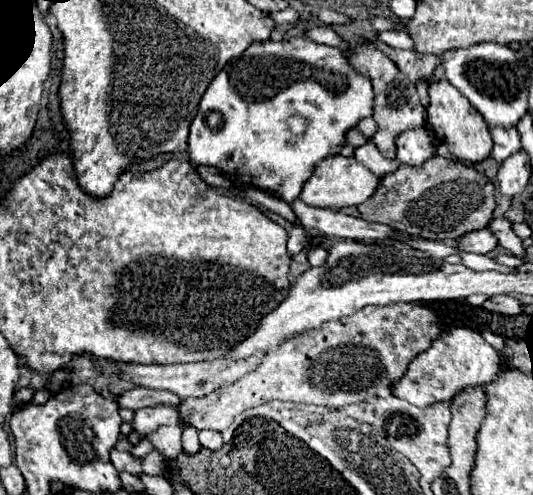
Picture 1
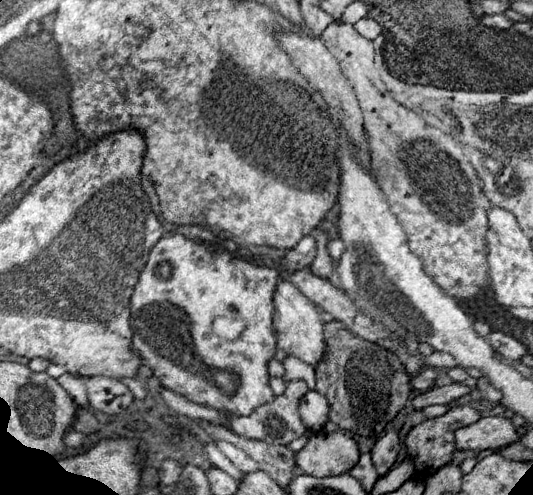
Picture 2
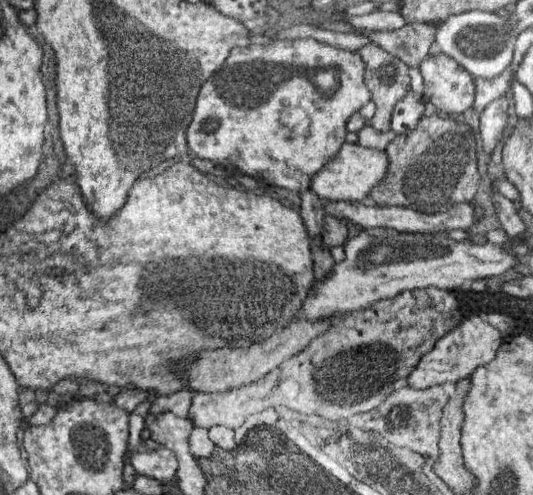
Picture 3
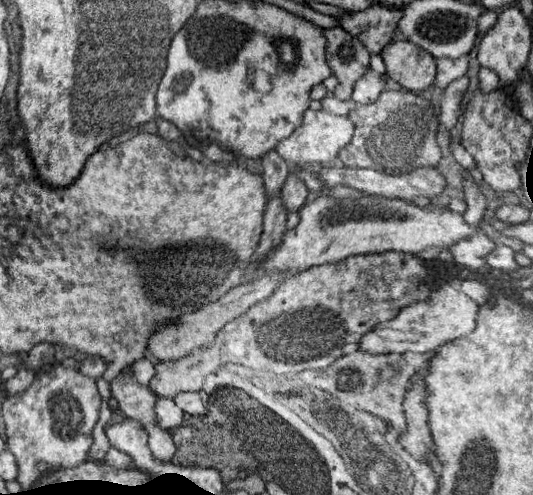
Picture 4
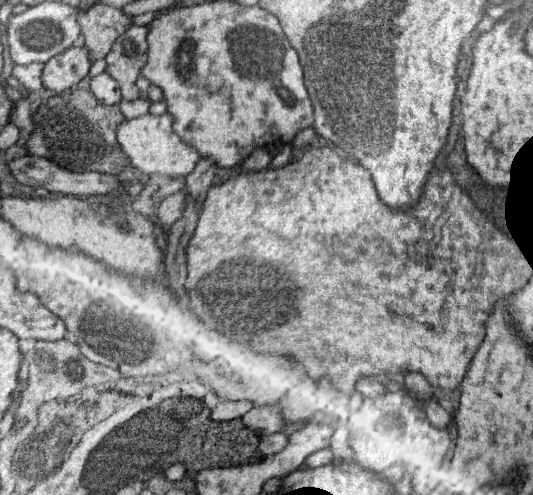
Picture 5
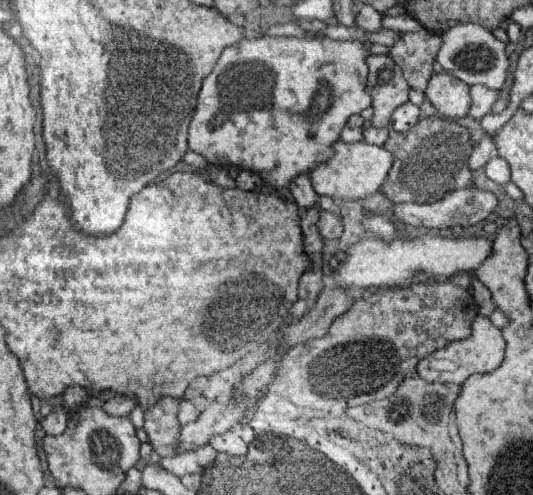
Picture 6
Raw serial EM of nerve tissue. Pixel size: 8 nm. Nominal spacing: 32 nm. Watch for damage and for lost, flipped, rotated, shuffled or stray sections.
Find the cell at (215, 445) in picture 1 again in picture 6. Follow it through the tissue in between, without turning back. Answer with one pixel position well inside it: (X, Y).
(229, 443)

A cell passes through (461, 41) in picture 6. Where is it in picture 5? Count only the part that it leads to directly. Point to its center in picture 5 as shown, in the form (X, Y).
(44, 31)

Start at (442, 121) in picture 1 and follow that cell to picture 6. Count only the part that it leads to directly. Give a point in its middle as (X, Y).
(451, 97)

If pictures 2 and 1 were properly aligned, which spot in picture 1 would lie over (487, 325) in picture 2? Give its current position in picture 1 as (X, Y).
(474, 305)

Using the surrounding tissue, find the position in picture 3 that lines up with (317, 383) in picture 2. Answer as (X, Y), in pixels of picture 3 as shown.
(393, 141)

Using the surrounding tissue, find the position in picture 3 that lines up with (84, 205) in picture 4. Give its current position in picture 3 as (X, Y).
(131, 236)

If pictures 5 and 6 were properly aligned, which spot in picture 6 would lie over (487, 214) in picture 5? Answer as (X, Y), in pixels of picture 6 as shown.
(5, 231)

